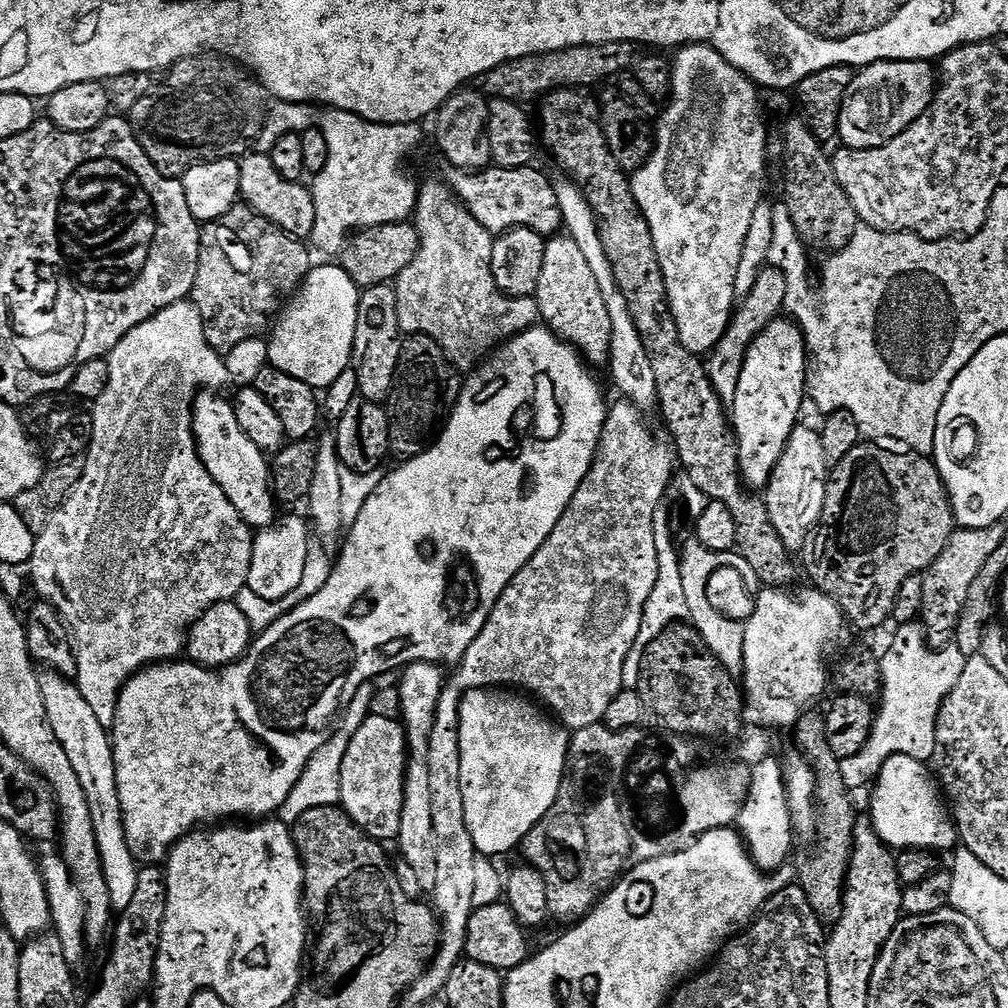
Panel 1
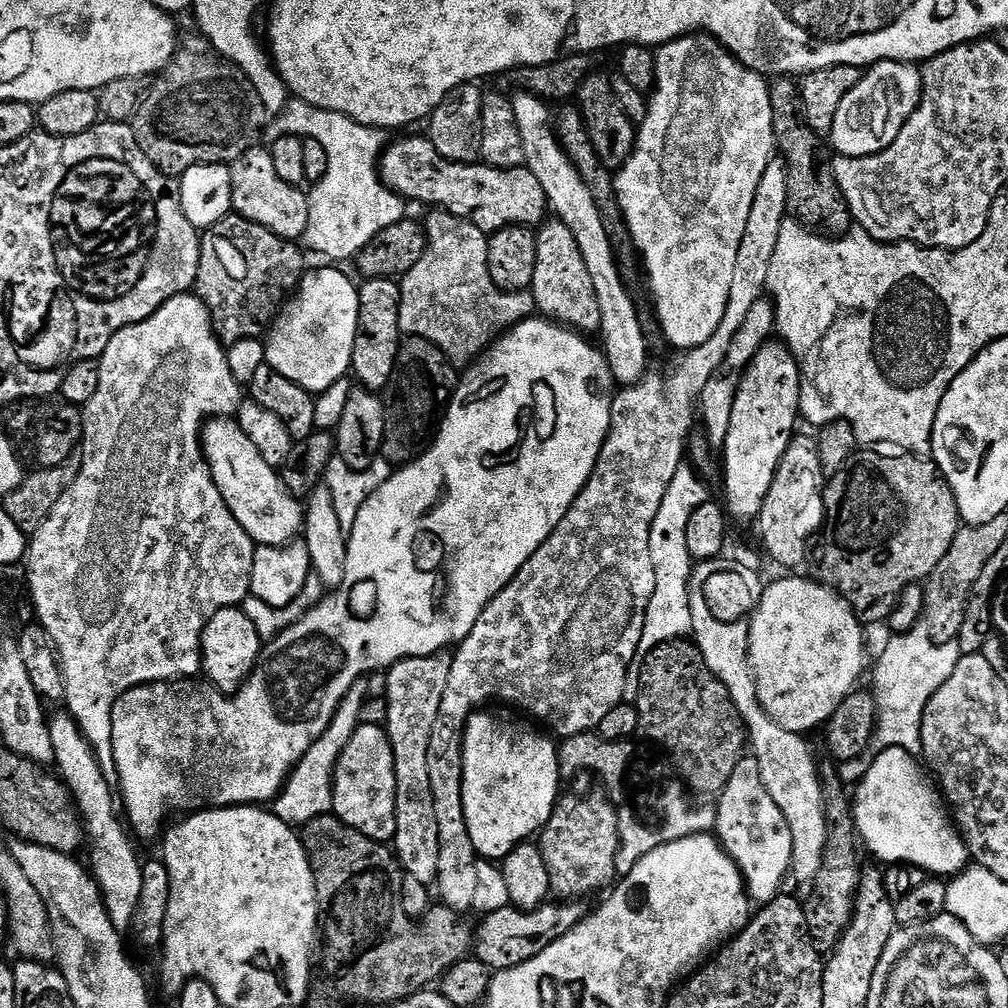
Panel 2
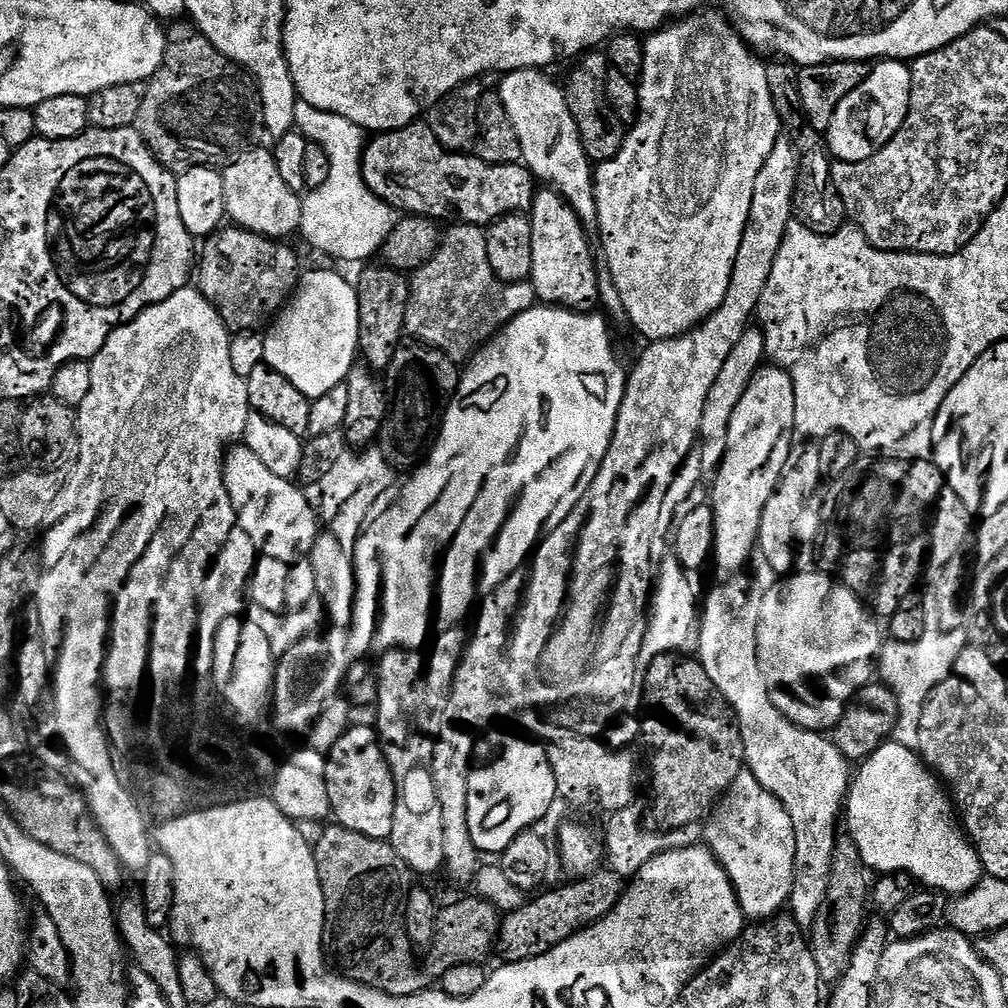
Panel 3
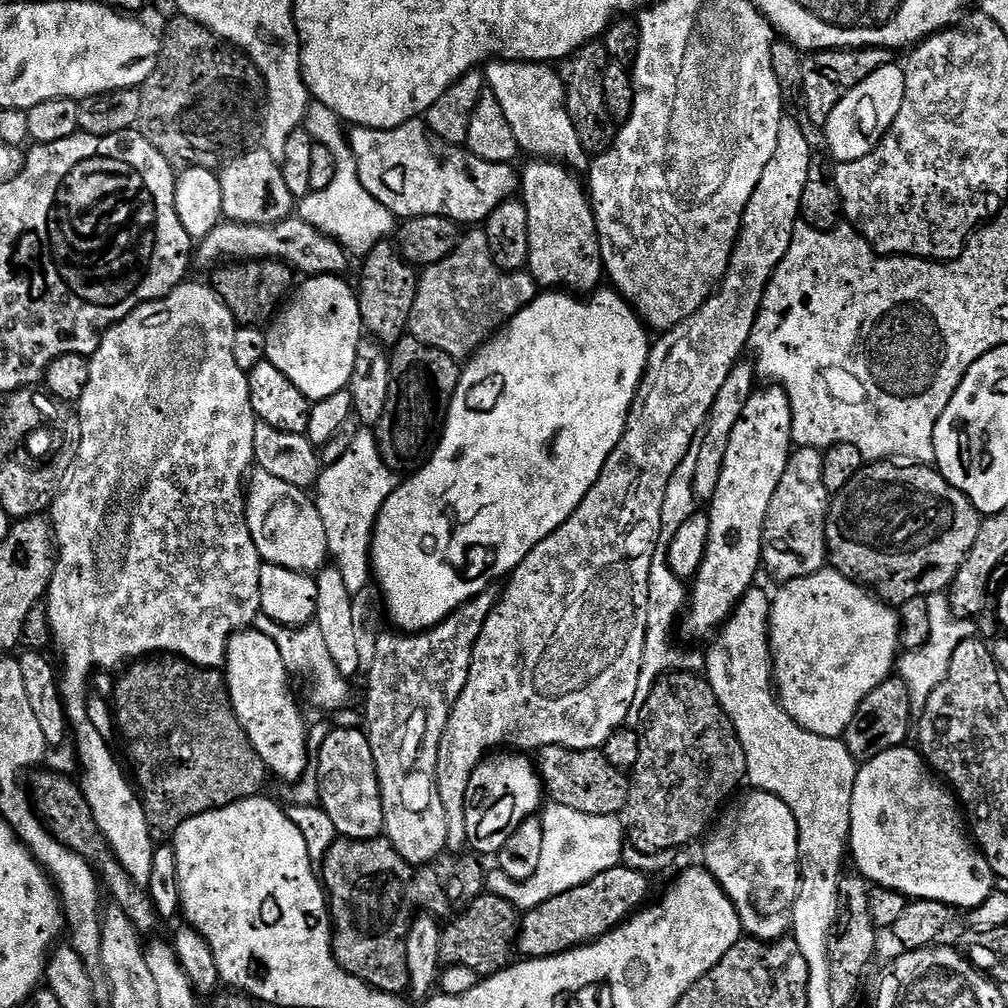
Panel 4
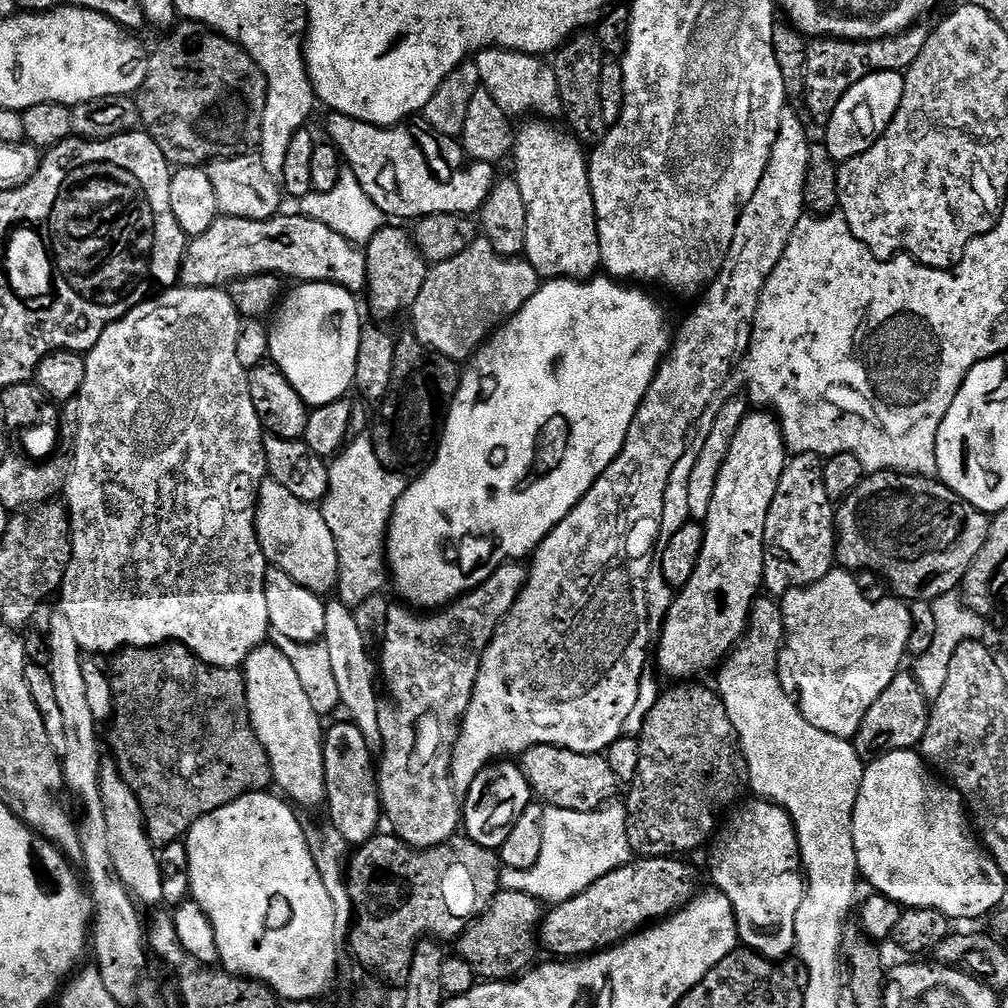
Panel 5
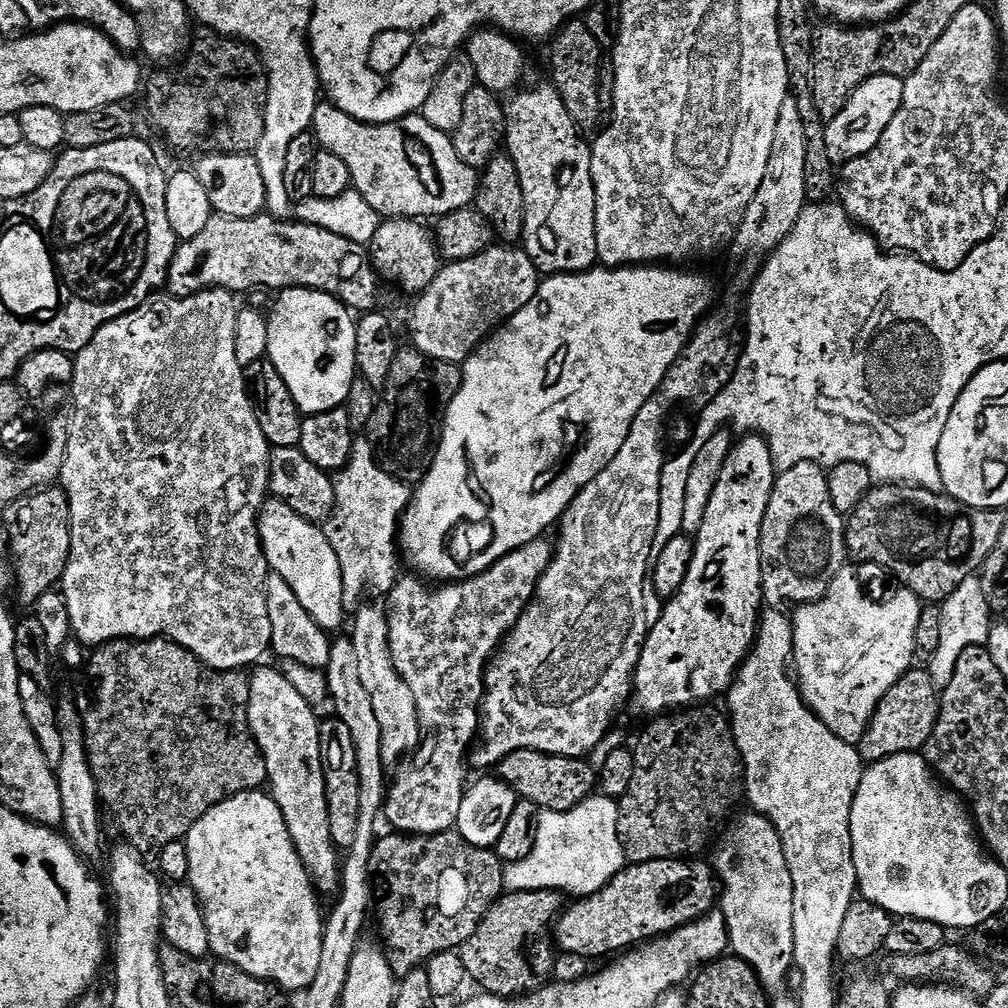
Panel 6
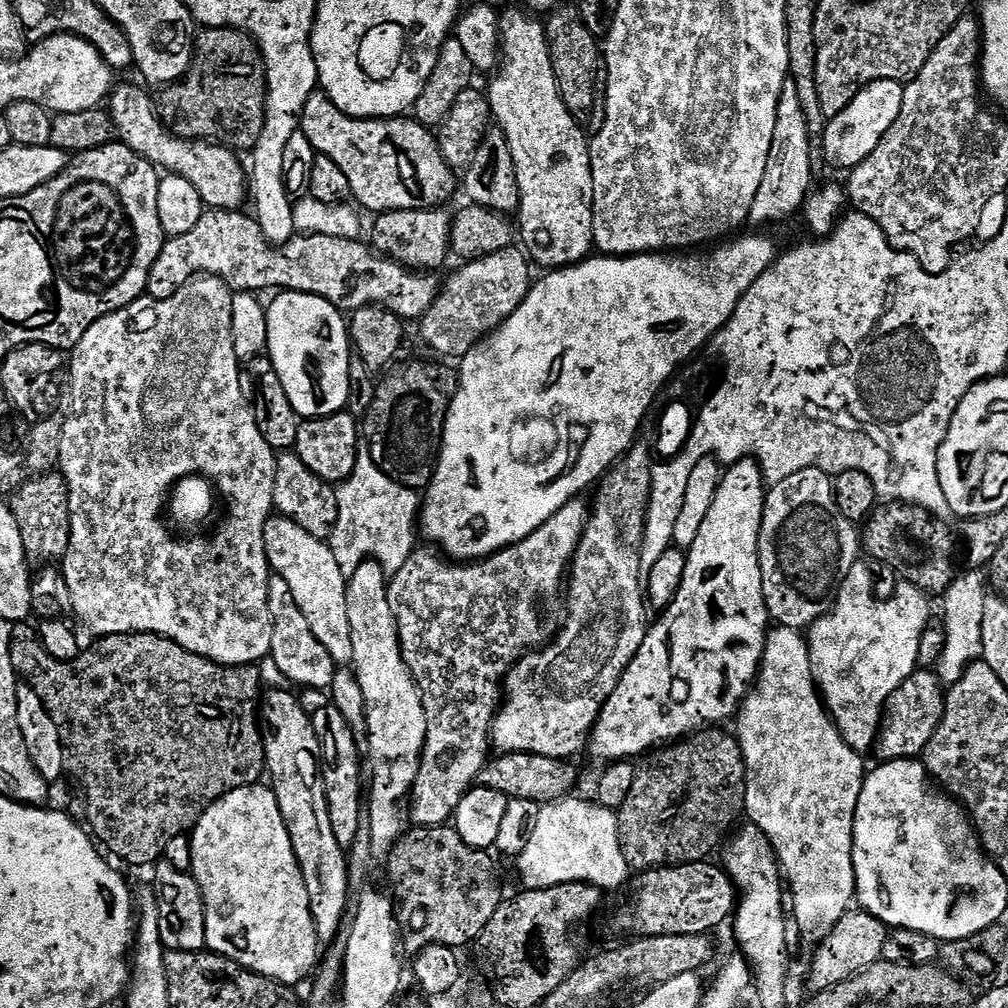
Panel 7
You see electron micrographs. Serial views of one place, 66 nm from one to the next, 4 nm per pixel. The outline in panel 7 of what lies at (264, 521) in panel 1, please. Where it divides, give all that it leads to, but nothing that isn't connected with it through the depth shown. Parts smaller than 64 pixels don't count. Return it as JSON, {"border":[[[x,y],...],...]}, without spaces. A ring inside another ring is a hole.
{"border":[[[273,515],[264,528],[269,569],[289,584],[294,601],[309,620],[313,634],[325,645],[340,646],[351,636],[348,617],[348,580],[325,541],[314,538],[287,516]]]}

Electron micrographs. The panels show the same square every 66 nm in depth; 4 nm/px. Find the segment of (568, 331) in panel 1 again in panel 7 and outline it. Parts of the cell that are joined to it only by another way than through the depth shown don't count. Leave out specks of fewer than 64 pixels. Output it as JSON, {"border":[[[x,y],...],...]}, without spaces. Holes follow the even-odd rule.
{"border":[[[527,11],[508,12],[499,17],[502,59],[498,64],[500,76],[491,77],[492,85],[486,88],[488,104],[501,132],[508,137],[508,145],[514,154],[514,166],[518,174],[520,211],[518,213],[518,236],[524,239],[527,255],[544,270],[570,268],[581,260],[589,259],[593,251],[592,242],[592,150],[589,137],[580,129],[581,121],[572,111],[560,93],[560,83],[552,68],[552,55],[548,45],[545,25]]]}

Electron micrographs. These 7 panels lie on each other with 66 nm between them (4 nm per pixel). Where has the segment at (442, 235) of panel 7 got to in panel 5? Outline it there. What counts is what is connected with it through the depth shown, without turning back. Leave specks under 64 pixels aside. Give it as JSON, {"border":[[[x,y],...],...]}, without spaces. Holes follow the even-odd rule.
{"border":[[[385,226],[370,238],[366,246],[368,257],[368,287],[366,297],[377,321],[392,320],[399,312],[407,313],[415,304],[415,299],[421,293],[426,282],[430,265],[416,248],[416,242],[411,231],[404,228]]]}

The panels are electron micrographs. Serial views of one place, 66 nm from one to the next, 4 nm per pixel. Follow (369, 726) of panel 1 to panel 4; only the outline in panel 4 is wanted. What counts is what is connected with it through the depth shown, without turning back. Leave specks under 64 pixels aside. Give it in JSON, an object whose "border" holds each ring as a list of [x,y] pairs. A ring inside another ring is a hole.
{"border":[[[338,727],[331,729],[332,733],[320,744],[320,757],[316,760],[314,775],[320,787],[319,807],[324,808],[328,820],[337,828],[339,835],[345,840],[374,840],[384,830],[384,793],[378,774],[376,759],[367,735],[361,729],[351,728],[342,730]]]}

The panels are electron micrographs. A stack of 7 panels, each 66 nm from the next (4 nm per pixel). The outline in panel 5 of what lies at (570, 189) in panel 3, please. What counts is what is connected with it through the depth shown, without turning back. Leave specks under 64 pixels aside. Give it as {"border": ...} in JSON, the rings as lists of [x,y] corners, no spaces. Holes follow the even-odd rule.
{"border":[[[486,48],[476,53],[474,62],[478,66],[481,85],[487,92],[494,94],[494,102],[502,106],[509,118],[556,118],[552,116],[559,117],[563,113],[558,78],[547,59],[511,52],[505,48]]]}

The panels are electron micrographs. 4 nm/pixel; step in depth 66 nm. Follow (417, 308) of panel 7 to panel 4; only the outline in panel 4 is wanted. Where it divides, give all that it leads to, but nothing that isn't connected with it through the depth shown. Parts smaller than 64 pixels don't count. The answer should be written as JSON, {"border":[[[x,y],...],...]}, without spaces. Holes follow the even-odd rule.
{"border":[[[289,218],[278,224],[233,224],[221,222],[210,234],[206,234],[199,241],[194,252],[195,267],[215,269],[221,263],[220,256],[225,256],[228,262],[243,262],[245,260],[278,260],[281,264],[288,265],[297,273],[305,272],[305,277],[313,276],[340,276],[348,268],[350,254],[337,240],[331,240],[326,234],[322,234],[316,228],[310,226],[305,220]]]}

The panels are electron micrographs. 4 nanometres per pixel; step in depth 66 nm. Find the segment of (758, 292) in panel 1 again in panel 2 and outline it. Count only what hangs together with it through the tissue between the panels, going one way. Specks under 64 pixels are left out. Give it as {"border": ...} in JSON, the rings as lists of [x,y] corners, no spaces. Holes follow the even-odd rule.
{"border":[[[761,298],[750,306],[750,314],[746,314],[746,319],[742,321],[742,326],[738,329],[738,334],[730,338],[730,350],[726,350],[726,358],[714,374],[710,374],[710,382],[706,382],[702,389],[698,401],[698,416],[704,419],[704,432],[707,443],[713,449],[723,449],[726,442],[726,434],[730,434],[730,418],[734,415],[734,398],[738,394],[740,380],[744,376],[744,371],[750,366],[754,354],[763,344],[769,343],[776,332],[776,306],[771,299]]]}

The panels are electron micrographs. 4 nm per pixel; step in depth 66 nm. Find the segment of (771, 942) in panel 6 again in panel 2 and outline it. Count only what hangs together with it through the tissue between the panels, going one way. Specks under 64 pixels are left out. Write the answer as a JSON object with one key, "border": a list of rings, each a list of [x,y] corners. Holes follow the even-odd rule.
{"border":[[[748,754],[744,759],[734,766],[734,774],[730,774],[730,782],[726,782],[724,791],[719,793],[718,801],[720,805],[715,805],[716,824],[714,835],[720,841],[724,852],[736,865],[740,867],[741,874],[744,875],[744,887],[753,901],[757,900],[757,905],[763,906],[775,900],[781,895],[784,879],[787,881],[792,867],[792,839],[790,838],[790,826],[786,826],[786,818],[782,818],[782,810],[778,810],[778,802],[770,798],[770,790],[762,782],[760,767],[756,757]]]}

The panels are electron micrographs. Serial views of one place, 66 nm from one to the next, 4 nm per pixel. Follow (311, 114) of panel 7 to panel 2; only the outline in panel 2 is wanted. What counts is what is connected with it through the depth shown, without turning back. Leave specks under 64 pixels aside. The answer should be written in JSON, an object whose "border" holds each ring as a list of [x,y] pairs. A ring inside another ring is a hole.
{"border":[[[427,135],[408,136],[405,140],[396,140],[385,147],[379,161],[378,171],[380,181],[396,192],[405,201],[417,200],[420,204],[432,204],[433,209],[443,209],[450,215],[469,220],[485,234],[491,234],[513,226],[539,226],[545,223],[549,215],[548,199],[538,183],[538,178],[530,174],[526,167],[519,168],[491,168],[489,164],[477,162],[475,164],[456,164],[452,160],[442,158],[438,150],[429,142]]]}

